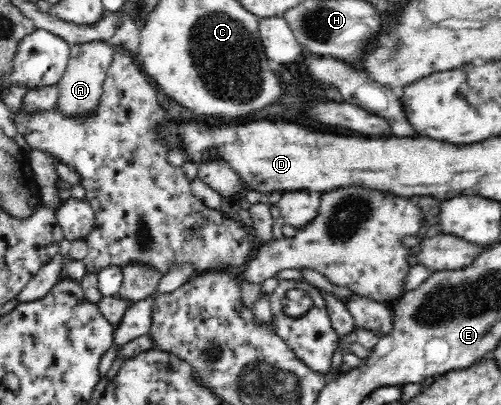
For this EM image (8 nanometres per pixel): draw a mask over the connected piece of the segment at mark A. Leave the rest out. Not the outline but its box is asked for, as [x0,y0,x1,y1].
[57,41,116,121]

